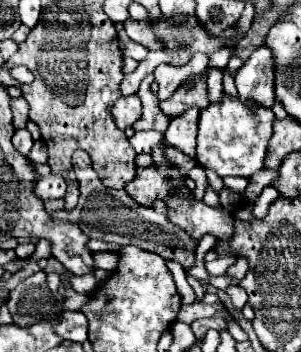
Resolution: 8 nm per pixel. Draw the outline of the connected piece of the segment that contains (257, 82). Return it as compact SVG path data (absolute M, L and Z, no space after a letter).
M268 47L256 49L240 67L236 87L240 101L250 105L250 109L256 109L258 105L270 109L274 105L274 63Z

